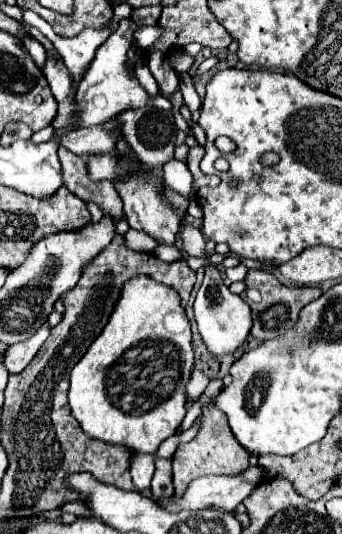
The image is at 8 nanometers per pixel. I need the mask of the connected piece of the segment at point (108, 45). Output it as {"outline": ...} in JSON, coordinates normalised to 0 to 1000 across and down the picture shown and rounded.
{"outline":[[[357,36],[345,43],[345,54],[327,58],[327,66],[281,92],[281,103],[269,118],[257,122],[257,133],[246,148],[228,159],[228,178],[216,182],[216,193],[228,193],[228,238],[257,238],[257,234],[287,234],[316,223],[333,223],[345,212],[368,204],[398,204],[421,197],[450,197],[480,208],[503,208],[497,189],[480,182],[439,185],[433,174],[404,159],[392,137],[368,122],[368,96],[386,84],[386,66],[404,54],[404,47],[386,36]]]}

